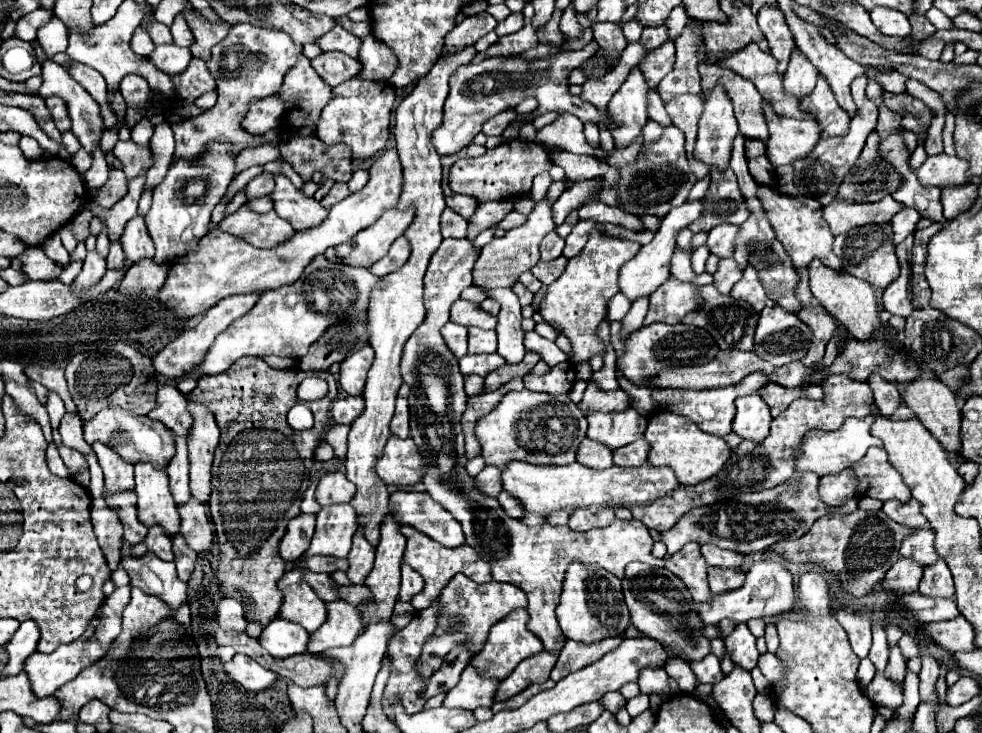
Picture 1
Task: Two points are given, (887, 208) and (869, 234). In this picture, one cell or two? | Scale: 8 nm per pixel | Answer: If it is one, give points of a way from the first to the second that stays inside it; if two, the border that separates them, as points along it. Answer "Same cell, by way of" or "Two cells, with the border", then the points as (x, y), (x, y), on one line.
Two cells, with the border (835, 236), (843, 235), (848, 231), (856, 230), (858, 227), (863, 227), (864, 225), (889, 223)

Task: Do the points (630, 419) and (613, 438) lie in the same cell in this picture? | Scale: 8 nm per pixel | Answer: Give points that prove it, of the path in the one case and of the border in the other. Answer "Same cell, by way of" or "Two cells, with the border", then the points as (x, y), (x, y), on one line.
Same cell, by way of (623, 431)

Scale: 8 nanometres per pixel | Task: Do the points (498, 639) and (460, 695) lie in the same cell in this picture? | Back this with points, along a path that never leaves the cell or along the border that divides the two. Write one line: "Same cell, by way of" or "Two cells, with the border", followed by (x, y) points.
Two cells, with the border (470, 664), (481, 676), (484, 676), (486, 679), (495, 679), (499, 682)

